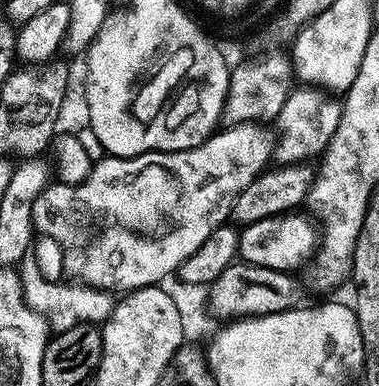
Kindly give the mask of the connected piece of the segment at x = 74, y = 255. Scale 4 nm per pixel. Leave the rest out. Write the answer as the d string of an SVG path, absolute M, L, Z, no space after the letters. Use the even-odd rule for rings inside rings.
M210 138L202 142L201 147L192 147L188 151L150 151L147 155L137 155L131 159L116 159L105 157L95 162L90 169L90 175L82 183L78 184L78 195L71 197L70 206L63 209L58 205L50 205L46 209L46 223L52 229L60 229L53 235L54 242L62 246L62 267L70 271L71 280L85 284L88 287L99 287L101 291L111 293L127 293L139 288L158 285L162 277L179 270L182 263L188 261L193 254L200 249L201 245L212 236L214 230L223 226L230 218L230 210L240 193L244 192L244 185L238 185L238 171L232 167L234 157L222 157L222 143L214 143ZM94 215L94 223L86 223ZM62 216L67 217L67 226L62 228Z

